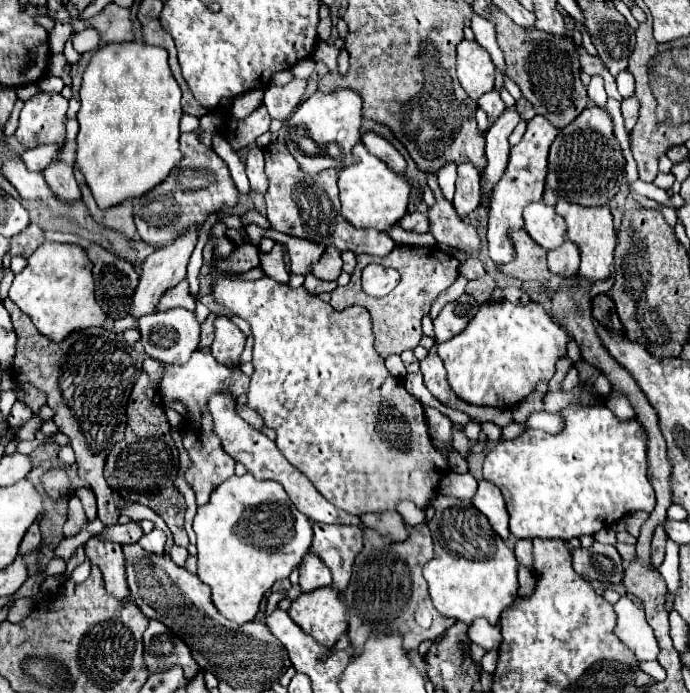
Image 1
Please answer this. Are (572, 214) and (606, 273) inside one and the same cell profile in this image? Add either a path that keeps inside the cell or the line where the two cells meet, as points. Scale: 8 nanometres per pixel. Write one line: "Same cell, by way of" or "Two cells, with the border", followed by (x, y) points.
Same cell, by way of (598, 241)

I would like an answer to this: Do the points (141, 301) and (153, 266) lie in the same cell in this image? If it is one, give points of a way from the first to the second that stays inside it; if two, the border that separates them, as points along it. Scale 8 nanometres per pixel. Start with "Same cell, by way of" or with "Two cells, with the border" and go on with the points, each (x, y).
Same cell, by way of (154, 284)

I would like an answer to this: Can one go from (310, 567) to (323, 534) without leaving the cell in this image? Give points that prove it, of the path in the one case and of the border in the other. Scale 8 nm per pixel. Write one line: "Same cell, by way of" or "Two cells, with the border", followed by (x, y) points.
Two cells, with the border (309, 553), (317, 555), (317, 558), (320, 558), (321, 562), (324, 563), (324, 565), (328, 567), (328, 569), (332, 572), (332, 587)

